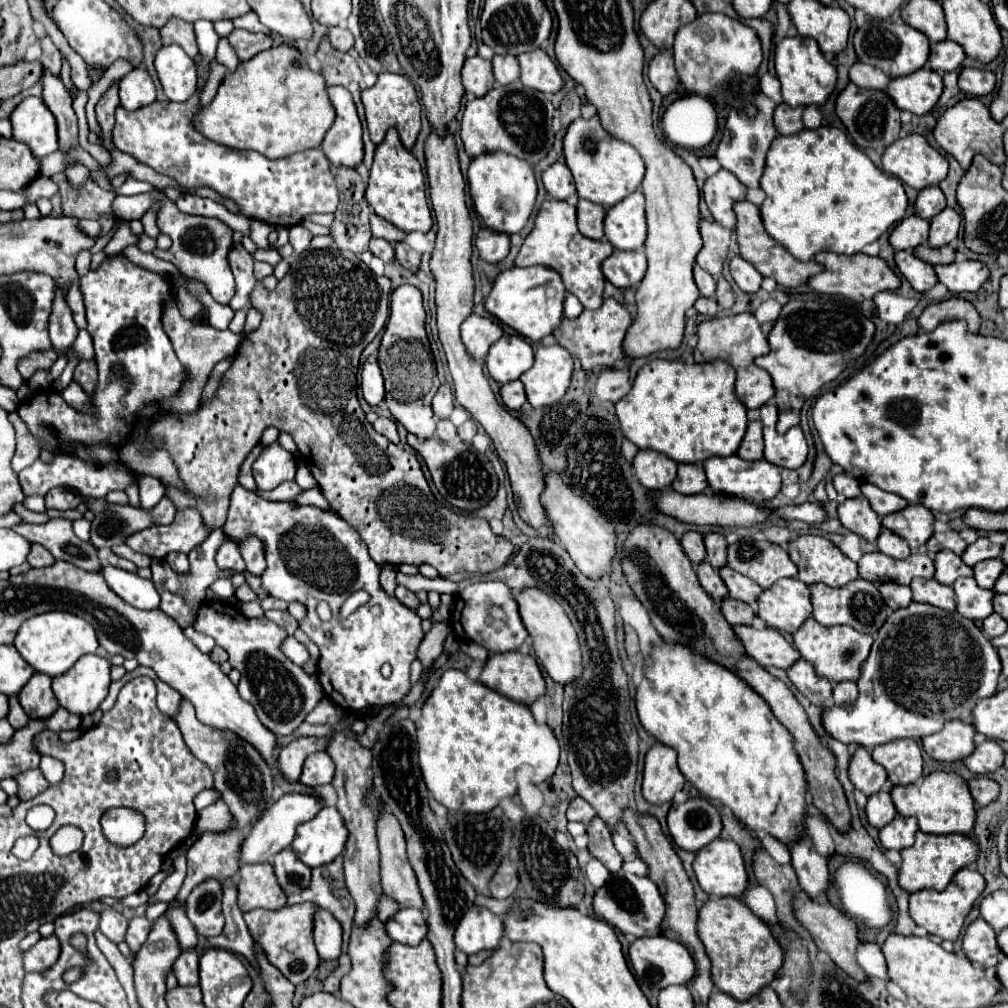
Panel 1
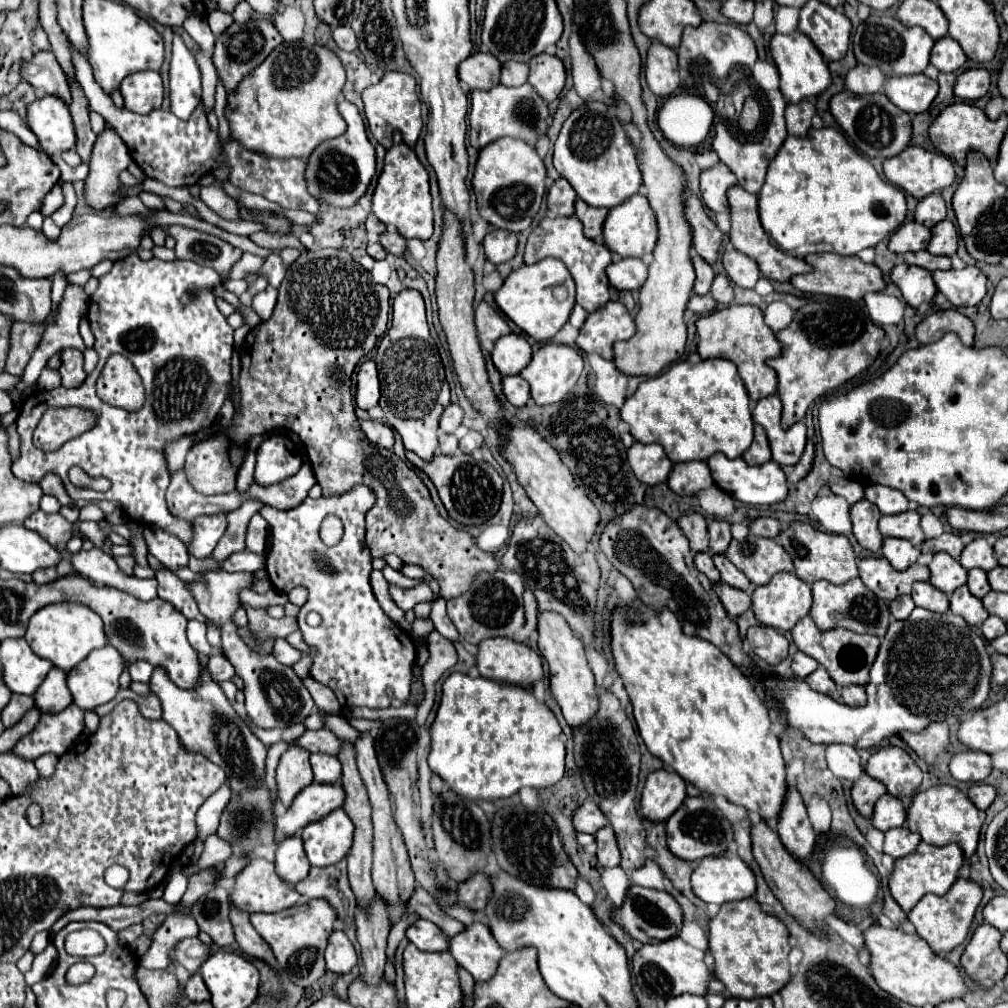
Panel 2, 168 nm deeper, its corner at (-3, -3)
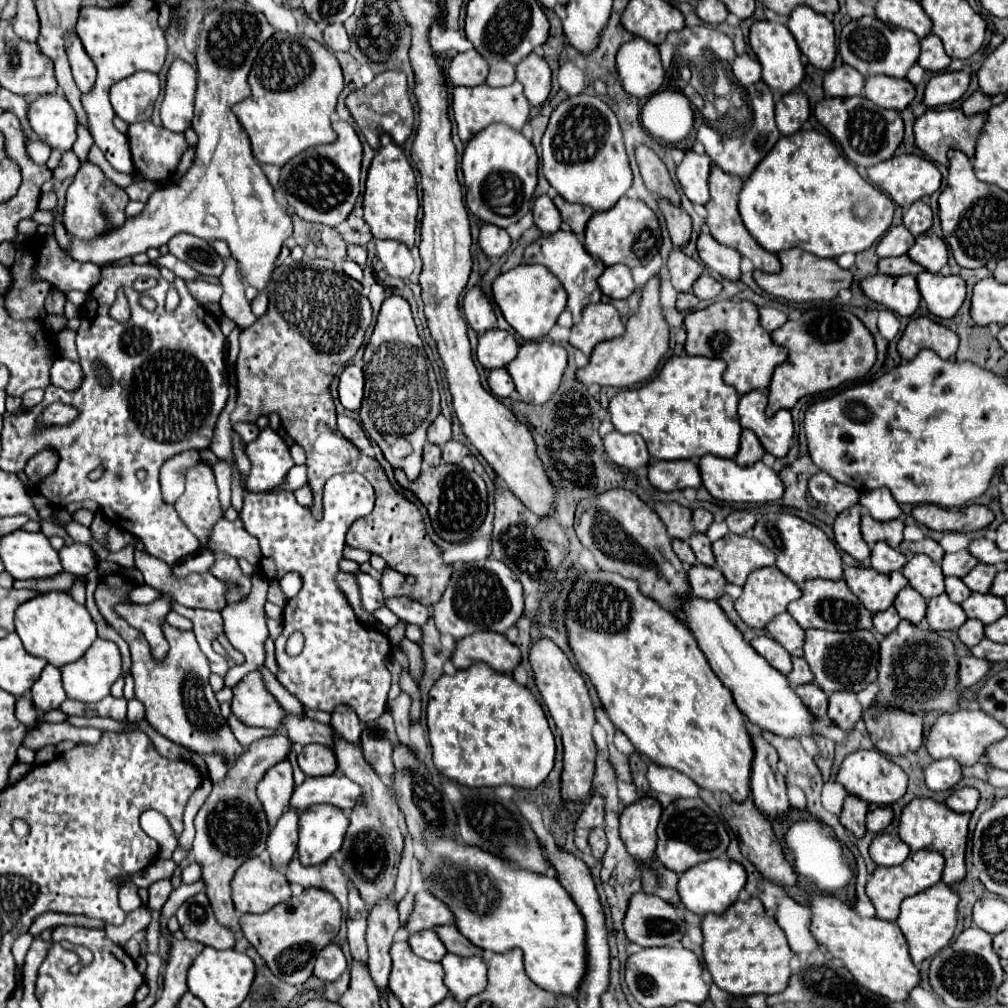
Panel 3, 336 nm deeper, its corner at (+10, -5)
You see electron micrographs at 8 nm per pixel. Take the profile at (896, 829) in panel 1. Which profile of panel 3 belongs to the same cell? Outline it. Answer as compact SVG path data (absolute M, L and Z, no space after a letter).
M880 833L870 845L870 857L876 865L900 865L908 857L910 849L896 833Z

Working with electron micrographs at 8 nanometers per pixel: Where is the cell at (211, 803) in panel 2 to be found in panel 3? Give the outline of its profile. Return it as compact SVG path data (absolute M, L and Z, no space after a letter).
M210 755L210 757L204 757L204 761L206 761L208 771L210 771L210 781L212 783L220 783L228 773L228 767L224 765L224 759Z

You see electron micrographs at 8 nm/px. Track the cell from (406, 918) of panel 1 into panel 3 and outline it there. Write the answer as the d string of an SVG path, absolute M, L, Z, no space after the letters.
M424 929L410 935L408 945L416 955L428 961L440 961L446 955L446 947L442 945L442 941L438 941L438 935L432 929Z

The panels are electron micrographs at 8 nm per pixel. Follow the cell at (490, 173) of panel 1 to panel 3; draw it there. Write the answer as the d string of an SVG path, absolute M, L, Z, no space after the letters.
M492 125L480 131L480 135L474 135L464 149L462 155L462 171L464 171L464 185L466 185L466 205L472 211L472 215L484 223L492 223L498 227L510 227L512 223L520 221L520 211L516 211L516 201L520 199L524 205L534 195L536 183L538 183L538 155L534 145L518 131L512 131L510 127Z

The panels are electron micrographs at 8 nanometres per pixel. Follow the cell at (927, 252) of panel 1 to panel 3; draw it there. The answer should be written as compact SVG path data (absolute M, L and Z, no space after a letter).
M900 255L900 257L888 257L888 259L880 259L878 261L878 273L884 275L918 275L920 271L926 271L922 265L914 263L908 255Z

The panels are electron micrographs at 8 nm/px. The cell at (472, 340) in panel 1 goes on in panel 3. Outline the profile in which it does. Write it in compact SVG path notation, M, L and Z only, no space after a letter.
M478 285L464 295L462 307L464 307L464 315L466 315L468 325L470 325L478 335L482 335L484 331L490 331L490 329L496 327L496 315L494 315L494 311L492 311L492 305L490 305L490 301L484 297L484 293L480 291Z

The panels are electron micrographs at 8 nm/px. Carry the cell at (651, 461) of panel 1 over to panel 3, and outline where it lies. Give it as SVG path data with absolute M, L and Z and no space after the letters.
M612 431L608 437L604 437L604 447L608 457L618 467L628 471L650 465L650 453L640 435L620 435L618 431Z

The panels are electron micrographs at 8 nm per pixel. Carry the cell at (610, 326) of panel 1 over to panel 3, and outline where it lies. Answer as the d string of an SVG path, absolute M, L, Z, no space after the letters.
M612 303L586 305L582 311L580 323L572 327L568 343L580 349L584 355L592 355L594 347L600 341L620 337L624 333L624 323Z

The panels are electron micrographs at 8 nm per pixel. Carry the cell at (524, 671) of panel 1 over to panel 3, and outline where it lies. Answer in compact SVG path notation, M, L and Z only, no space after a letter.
M476 633L456 643L452 663L456 669L468 669L476 663L486 663L494 671L512 673L520 665L520 649L504 635Z

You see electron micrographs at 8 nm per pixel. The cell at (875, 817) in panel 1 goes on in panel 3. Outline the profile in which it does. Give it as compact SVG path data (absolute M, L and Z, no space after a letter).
M876 805L866 815L866 829L872 833L884 831L894 819L894 811L890 805Z

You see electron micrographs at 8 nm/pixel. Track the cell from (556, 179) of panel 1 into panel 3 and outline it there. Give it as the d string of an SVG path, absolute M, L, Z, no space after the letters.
M540 195L532 207L534 211L534 223L540 227L542 233L554 233L560 229L562 219L560 211L556 209L554 201L548 195Z

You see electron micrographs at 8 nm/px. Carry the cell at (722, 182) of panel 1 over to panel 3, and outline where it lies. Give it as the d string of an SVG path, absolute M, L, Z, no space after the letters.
M686 151L682 163L678 165L678 181L682 185L684 195L694 205L706 205L710 201L708 195L708 177L710 177L710 157L698 155L694 151Z

